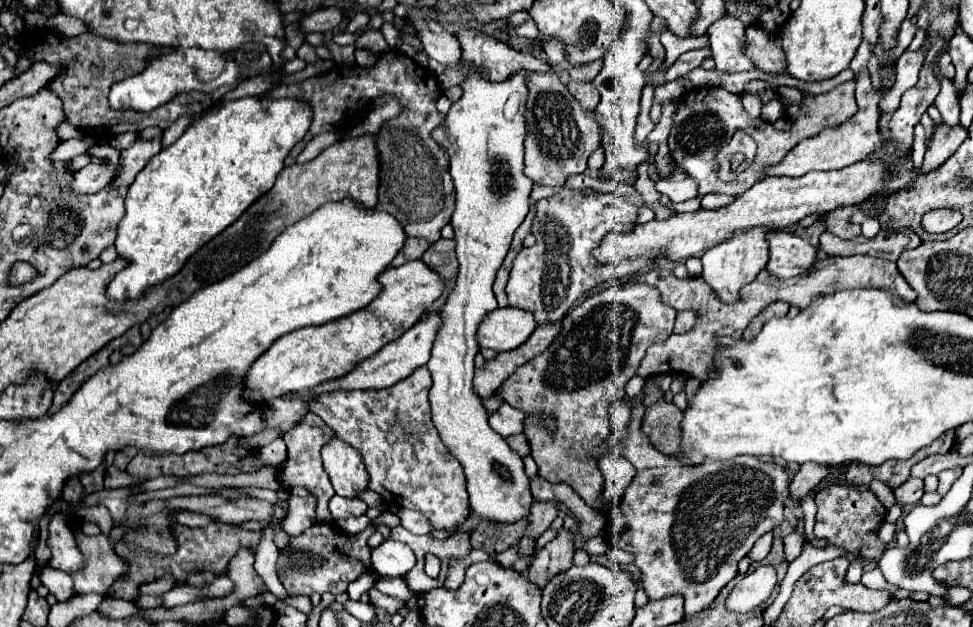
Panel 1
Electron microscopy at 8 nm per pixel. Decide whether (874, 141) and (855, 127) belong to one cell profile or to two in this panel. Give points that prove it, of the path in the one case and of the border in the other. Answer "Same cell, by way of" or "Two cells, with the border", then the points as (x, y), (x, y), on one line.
Same cell, by way of (856, 133)

